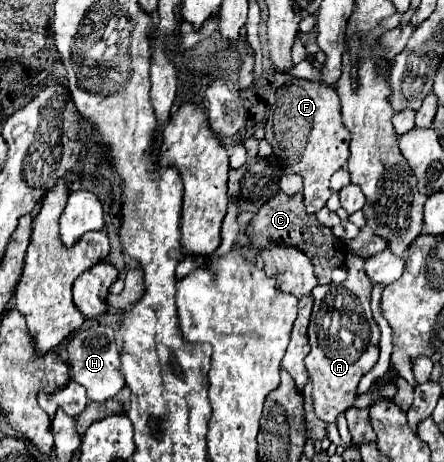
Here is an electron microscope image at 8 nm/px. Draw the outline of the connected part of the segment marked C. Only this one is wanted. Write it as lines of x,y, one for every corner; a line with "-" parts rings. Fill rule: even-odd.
275,194
271,200
263,204
263,208
251,218
245,234
249,236
249,244
255,246
257,250
263,250
269,242
281,242
285,246
295,246
301,252
305,252
309,258
313,258
315,266
315,276
319,284
329,284
331,282
331,272
339,266
343,266
345,256
347,256
347,246
343,240
339,240
329,228
321,226
315,216
309,216
303,210
303,196
285,196
285,194

